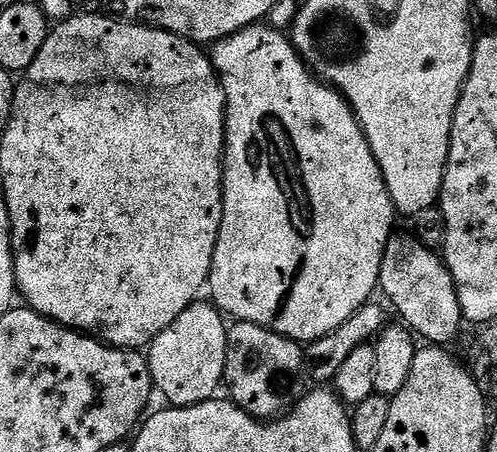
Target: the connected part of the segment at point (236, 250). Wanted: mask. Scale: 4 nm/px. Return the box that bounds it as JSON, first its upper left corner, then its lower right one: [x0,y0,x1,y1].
[209,24,397,344]

